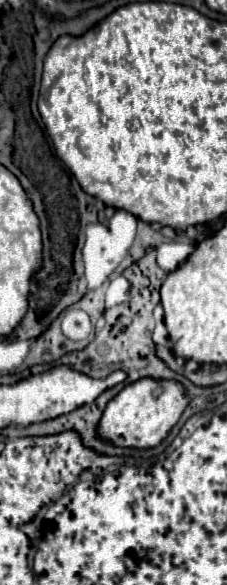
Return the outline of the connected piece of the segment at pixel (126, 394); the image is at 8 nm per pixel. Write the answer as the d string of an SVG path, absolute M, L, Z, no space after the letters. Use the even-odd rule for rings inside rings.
M142 378L134 384L128 384L116 398L112 398L98 422L96 434L100 440L110 442L120 448L150 450L156 448L174 428L180 414L188 406L186 392L182 384L174 380L152 380Z

